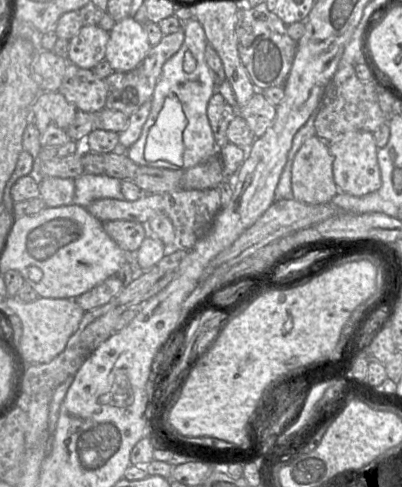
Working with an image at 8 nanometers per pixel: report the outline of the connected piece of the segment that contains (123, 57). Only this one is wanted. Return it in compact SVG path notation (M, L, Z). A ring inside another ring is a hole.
M128 16L110 30L105 59L113 71L126 73L140 64L150 47L144 24Z

